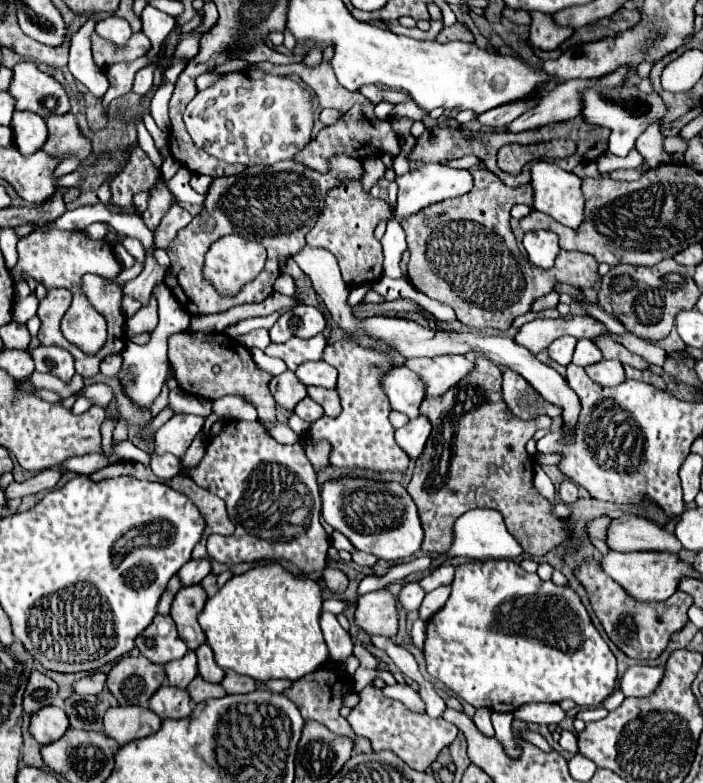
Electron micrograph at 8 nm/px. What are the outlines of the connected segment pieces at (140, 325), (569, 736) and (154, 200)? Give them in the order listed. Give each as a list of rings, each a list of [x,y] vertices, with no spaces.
[[[151,294],[149,304],[141,308],[131,320],[127,320],[127,336],[131,336],[131,342],[135,344],[145,344],[149,340],[147,332],[151,332],[155,326],[157,326],[157,298],[155,294]]]
[[[563,730],[559,744],[561,744],[563,750],[567,750],[567,752],[571,752],[571,754],[577,754],[577,752],[579,752],[579,748],[577,748],[577,738],[575,738],[573,732],[565,732],[565,730]]]
[[[161,176],[161,180],[149,190],[149,204],[147,204],[147,210],[141,214],[145,226],[151,232],[155,232],[157,224],[167,214],[167,208],[171,208],[171,204],[175,204],[175,202],[177,202],[175,196],[167,188],[167,180]]]

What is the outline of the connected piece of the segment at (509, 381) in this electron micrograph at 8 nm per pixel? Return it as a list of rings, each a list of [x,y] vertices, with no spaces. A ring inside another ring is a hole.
[[[513,370],[503,372],[503,398],[509,410],[521,420],[531,420],[541,414],[547,414],[549,418],[561,416],[561,408],[549,404],[523,376]]]

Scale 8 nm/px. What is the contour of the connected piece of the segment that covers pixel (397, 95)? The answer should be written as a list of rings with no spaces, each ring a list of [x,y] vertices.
[[[365,86],[361,88],[361,94],[375,106],[379,102],[391,102],[391,104],[397,104],[397,102],[403,102],[405,98],[410,98],[403,92],[397,92],[397,90],[391,90],[391,88],[381,88],[381,86]]]

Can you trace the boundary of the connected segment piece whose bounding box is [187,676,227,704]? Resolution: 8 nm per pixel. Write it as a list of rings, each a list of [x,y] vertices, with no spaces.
[[[197,676],[189,686],[187,686],[187,692],[191,696],[191,700],[195,704],[203,702],[203,700],[209,700],[209,698],[223,698],[227,692],[223,690],[221,684],[211,684],[211,682],[205,682],[201,676]]]

